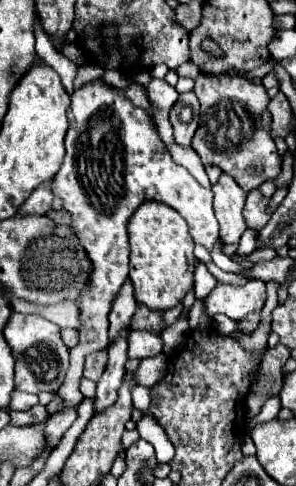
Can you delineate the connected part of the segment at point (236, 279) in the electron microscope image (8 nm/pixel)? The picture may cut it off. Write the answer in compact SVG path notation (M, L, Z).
M203 262L209 272L220 282L224 282L226 284L232 284L235 286L239 286L242 284L246 284L248 280L252 278L248 278L246 276L242 276L240 274L229 273L218 268L213 262Z

